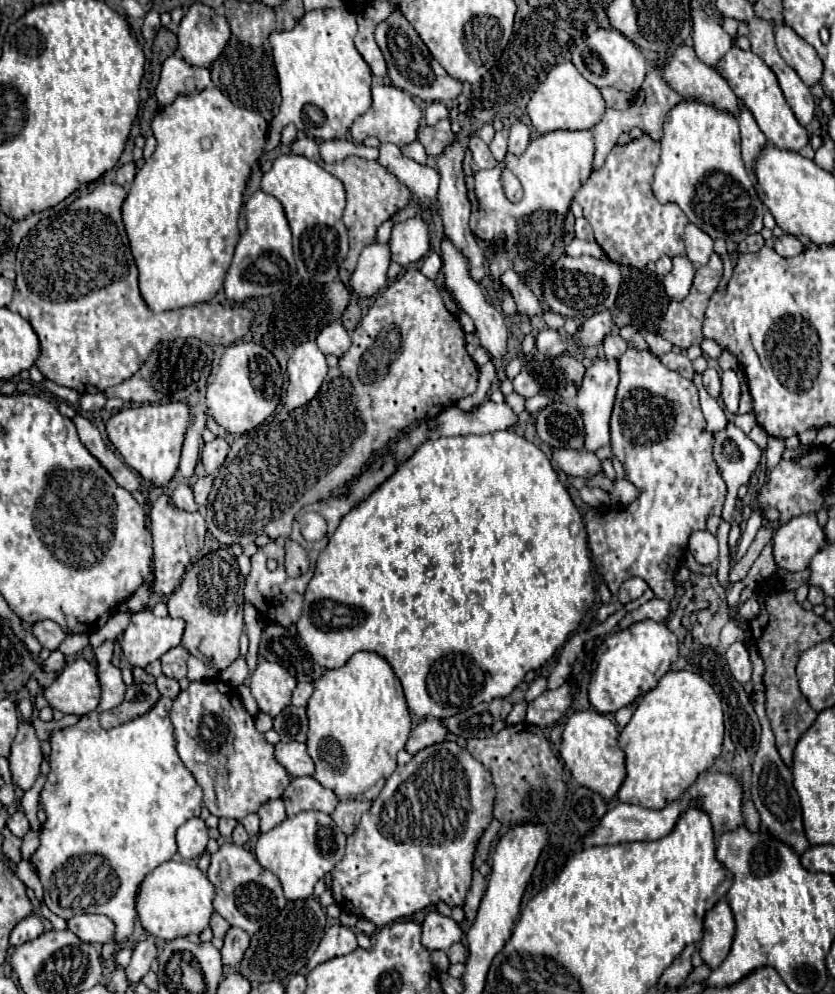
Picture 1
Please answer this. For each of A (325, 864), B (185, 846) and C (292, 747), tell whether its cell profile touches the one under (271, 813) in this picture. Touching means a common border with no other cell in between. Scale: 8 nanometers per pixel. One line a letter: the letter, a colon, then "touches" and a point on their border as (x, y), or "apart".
A: touches (274, 826)
B: apart
C: apart

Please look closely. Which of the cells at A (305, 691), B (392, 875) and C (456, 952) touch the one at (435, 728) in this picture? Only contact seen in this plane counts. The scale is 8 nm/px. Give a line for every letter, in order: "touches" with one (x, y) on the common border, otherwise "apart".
A: apart
B: touches (428, 746)
C: apart

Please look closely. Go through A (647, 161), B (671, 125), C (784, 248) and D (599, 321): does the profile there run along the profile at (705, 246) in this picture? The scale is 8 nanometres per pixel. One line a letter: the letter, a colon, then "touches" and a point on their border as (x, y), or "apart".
A: touches (683, 238)
B: touches (702, 230)
C: apart
D: apart

